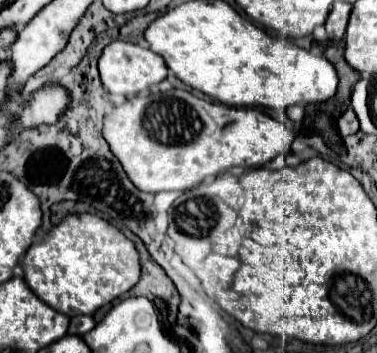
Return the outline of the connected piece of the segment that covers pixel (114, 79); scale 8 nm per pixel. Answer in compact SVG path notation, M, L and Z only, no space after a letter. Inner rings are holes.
M115 40L115 42L111 42L103 48L103 52L99 56L99 62L97 62L97 68L99 68L99 76L101 76L101 82L103 82L105 90L111 92L111 94L143 92L145 88L165 80L167 72L169 72L163 58L159 58L155 52L151 52L147 48L141 48L139 44L123 42L123 40Z

